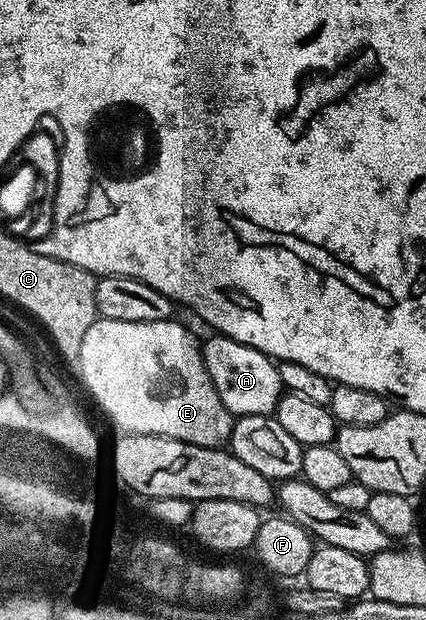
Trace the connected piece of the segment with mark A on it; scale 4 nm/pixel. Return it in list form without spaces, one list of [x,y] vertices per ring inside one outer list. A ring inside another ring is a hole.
[[[223,335],[204,337],[204,366],[208,369],[210,379],[218,391],[218,399],[231,413],[233,418],[246,416],[269,416],[275,414],[281,397],[286,390],[277,362],[254,347],[246,347],[246,343],[238,343]]]

